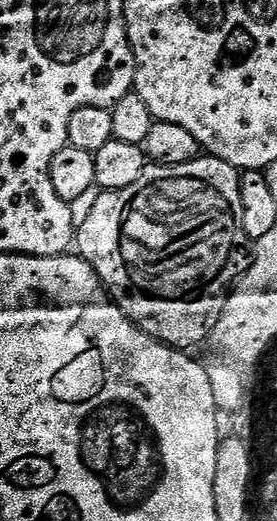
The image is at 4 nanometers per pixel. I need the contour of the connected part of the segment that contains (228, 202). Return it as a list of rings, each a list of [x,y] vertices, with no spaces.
[[[202,154],[194,162],[186,162],[186,166],[162,166],[152,164],[144,169],[142,178],[134,182],[134,186],[126,186],[122,190],[101,191],[98,202],[94,202],[94,210],[86,217],[86,222],[79,224],[74,237],[74,248],[83,260],[98,274],[112,301],[126,313],[132,323],[137,324],[148,336],[162,341],[170,348],[193,350],[203,340],[207,341],[222,318],[224,307],[230,293],[239,281],[248,273],[254,255],[253,245],[242,226],[242,190],[240,189],[241,169],[230,166],[230,162],[222,162],[217,156]]]

